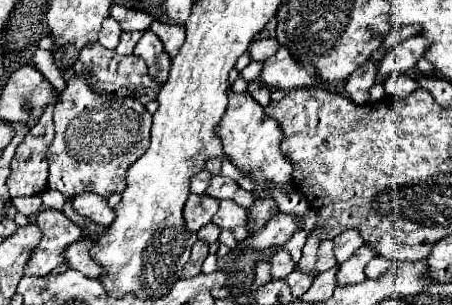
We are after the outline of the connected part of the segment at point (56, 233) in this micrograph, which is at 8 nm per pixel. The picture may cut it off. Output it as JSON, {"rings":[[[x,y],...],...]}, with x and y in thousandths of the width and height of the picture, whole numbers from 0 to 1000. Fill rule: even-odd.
{"rings":[[[100,682],[77,708],[77,734],[91,748],[95,780],[86,807],[69,826],[64,859],[55,866],[55,905],[104,905],[122,872],[139,866],[144,813],[184,767],[139,695]]]}

